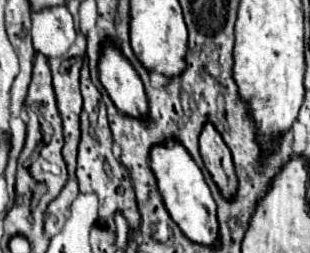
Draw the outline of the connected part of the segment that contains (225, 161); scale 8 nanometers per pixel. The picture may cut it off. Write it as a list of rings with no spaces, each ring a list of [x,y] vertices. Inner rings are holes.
[[[211,123],[203,127],[203,133],[199,137],[199,147],[201,147],[201,157],[211,173],[215,185],[219,187],[221,195],[231,201],[237,191],[237,175],[235,175],[235,165],[231,159],[231,151],[223,143],[221,135],[215,131]]]

